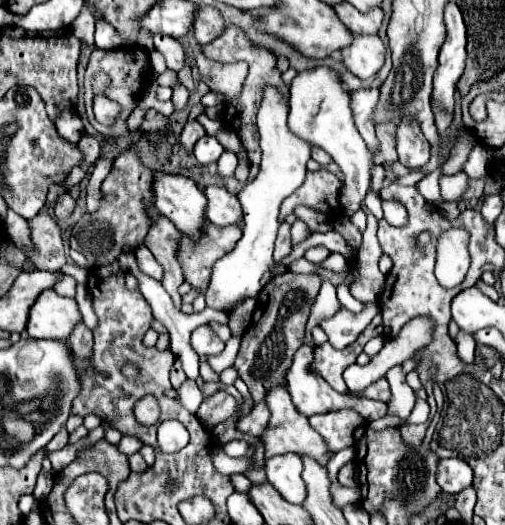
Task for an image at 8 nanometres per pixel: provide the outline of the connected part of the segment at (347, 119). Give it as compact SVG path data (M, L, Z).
M316 67L310 71L302 71L294 77L290 85L290 113L288 113L288 127L290 131L308 141L312 147L322 147L342 169L344 173L344 189L340 191L342 211L352 215L360 209L360 203L366 197L370 185L370 151L358 133L352 111L350 111L350 97L342 89L338 75L328 67Z

